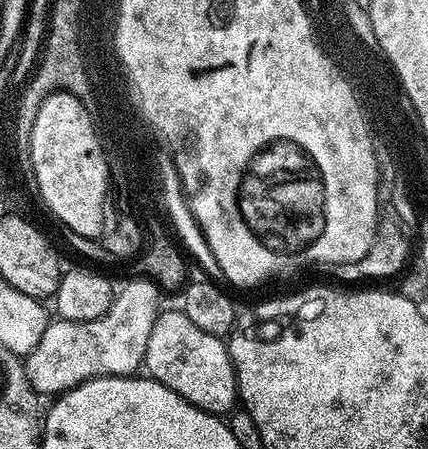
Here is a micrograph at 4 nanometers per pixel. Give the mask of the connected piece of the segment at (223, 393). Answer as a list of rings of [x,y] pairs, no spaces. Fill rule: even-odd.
[[[162,309],[155,328],[151,328],[151,340],[147,340],[143,370],[148,377],[208,414],[225,416],[238,405],[237,378],[228,345],[218,335],[195,328],[195,324],[187,320],[184,309]]]

